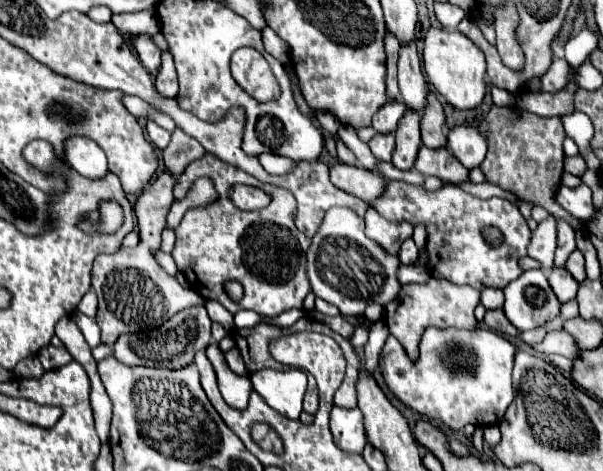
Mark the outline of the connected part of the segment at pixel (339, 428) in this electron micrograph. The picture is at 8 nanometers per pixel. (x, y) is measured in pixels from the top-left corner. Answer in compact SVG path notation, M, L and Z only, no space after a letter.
M332 407L330 413L330 429L334 435L334 441L338 443L340 449L360 453L366 445L366 429L362 423L362 413L360 409L342 409L342 407Z

